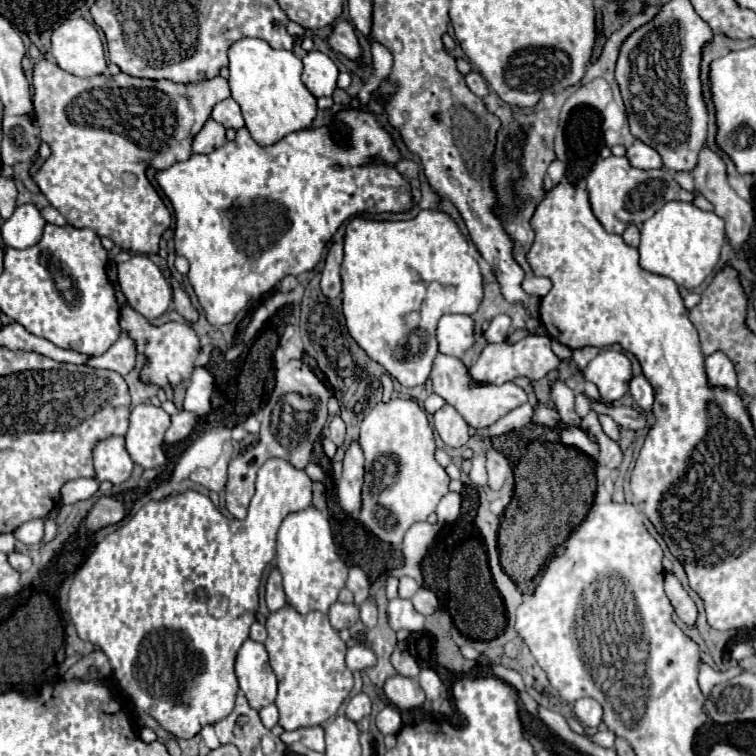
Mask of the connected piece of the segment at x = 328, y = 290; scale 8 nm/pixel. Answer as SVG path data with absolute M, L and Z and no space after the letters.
M332 243L326 255L326 263L322 269L322 293L326 297L340 295L340 263L342 263L342 243Z

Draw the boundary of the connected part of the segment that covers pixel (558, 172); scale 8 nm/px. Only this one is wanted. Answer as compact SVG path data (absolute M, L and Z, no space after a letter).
M556 159L550 167L548 167L548 177L546 177L546 183L548 183L548 187L554 187L554 185L558 185L560 181L562 181L562 177L564 177L564 165Z

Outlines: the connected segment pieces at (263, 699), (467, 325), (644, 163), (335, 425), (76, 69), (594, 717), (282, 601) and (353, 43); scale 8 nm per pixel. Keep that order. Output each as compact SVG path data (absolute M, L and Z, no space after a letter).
M246 639L236 655L236 675L252 709L262 709L276 699L276 675L268 663L266 647Z
M442 315L436 339L440 353L462 357L474 343L474 321L468 315Z
M636 141L632 147L628 147L626 159L636 169L660 169L662 167L660 155L652 147L644 145L642 141Z
M336 415L330 419L330 425L328 425L328 431L330 431L330 439L336 443L336 445L342 445L344 443L344 435L346 435L346 425L344 421Z
M68 19L52 33L50 53L60 69L76 77L92 77L106 71L102 39L86 19Z
M580 699L574 703L574 713L578 717L578 721L582 725L588 725L588 727L598 727L602 723L602 707L598 701L594 699Z
M272 565L272 571L266 581L266 605L270 611L278 611L286 605L286 595L282 589L282 575L276 569L276 565Z
M336 21L334 23L334 33L328 39L330 47L342 55L346 55L348 59L358 59L360 57L360 43L356 37L356 31L352 27L352 23L348 21Z

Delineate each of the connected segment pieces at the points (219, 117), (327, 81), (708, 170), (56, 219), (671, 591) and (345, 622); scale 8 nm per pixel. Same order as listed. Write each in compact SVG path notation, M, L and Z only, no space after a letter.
M224 99L220 101L214 111L212 111L212 119L222 123L224 127L230 127L230 129L240 129L244 127L244 119L242 119L242 113L240 113L240 107L234 99Z
M310 51L302 59L302 63L304 63L302 81L308 87L308 91L314 97L330 97L334 93L334 85L338 79L336 63L320 51Z
M704 147L704 149L700 151L698 165L694 167L692 177L694 177L696 191L702 193L704 197L708 197L708 201L714 205L714 213L726 221L726 237L728 237L730 245L732 245L736 251L744 253L744 243L748 241L750 227L752 227L752 221L754 221L754 213L752 213L752 205L750 205L748 201L744 201L742 197L738 197L736 191L728 185L724 161L722 161L716 153L712 153L710 149Z
M46 207L46 209L42 209L42 213L44 213L44 219L46 219L48 223L52 223L52 225L58 225L58 227L68 225L66 219L64 219L64 217L54 209L54 207Z
M666 573L666 581L664 581L664 589L666 589L666 595L670 599L670 603L674 605L676 609L676 615L680 617L680 621L694 629L696 627L696 605L694 601L688 597L688 593L684 591L684 587L680 585L680 581L676 579L674 573Z
M334 603L330 613L330 623L334 629L350 629L358 621L358 607L356 605L344 605L344 603Z

